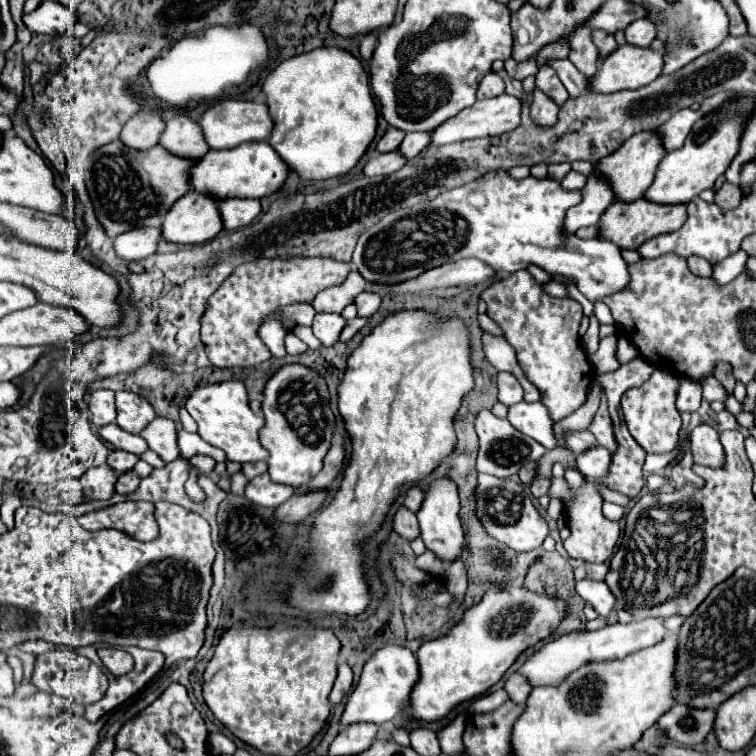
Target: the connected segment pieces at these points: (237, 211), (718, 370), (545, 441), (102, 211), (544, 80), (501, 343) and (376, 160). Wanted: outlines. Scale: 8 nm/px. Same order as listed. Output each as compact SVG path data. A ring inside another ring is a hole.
M221 199L219 201L219 211L223 217L225 229L233 231L239 227L249 225L259 213L261 213L261 203L259 199Z
M718 362L715 366L714 377L725 387L725 389L733 394L736 380L732 375L732 368L725 362Z
M521 401L517 405L511 405L507 419L517 431L521 431L523 435L529 435L537 443L541 443L545 449L559 447L559 443L553 435L553 421L543 403Z
M121 139L99 147L91 155L91 169L87 173L87 191L91 195L99 223L109 237L117 237L135 227L161 227L163 217L173 203L183 197L189 187L189 169L195 159L179 157L155 145L147 151L125 147Z
M541 67L539 73L535 75L535 85L539 91L543 91L547 97L551 97L559 107L569 99L563 83L559 81L557 73L553 67Z
M483 333L483 349L485 349L487 361L489 361L491 365L495 365L499 371L507 371L507 373L515 375L515 377L519 379L523 391L525 391L527 383L531 383L531 381L525 377L523 369L519 367L517 359L515 359L515 351L513 351L513 347L507 343L507 339L503 339L503 337L493 337L493 335L489 335L489 333Z
M399 151L381 153L381 155L371 157L371 159L367 161L367 165L365 165L365 175L389 175L389 173L399 171L405 163L407 163L407 159L405 159Z

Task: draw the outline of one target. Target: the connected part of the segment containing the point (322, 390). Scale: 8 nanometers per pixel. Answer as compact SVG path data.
M285 365L267 381L263 395L265 395L263 401L265 427L261 429L261 445L269 451L267 465L271 479L289 487L299 487L303 483L309 483L309 479L317 471L321 471L321 463L331 445L331 435L335 427L335 417L329 407L329 391L323 377L305 365Z

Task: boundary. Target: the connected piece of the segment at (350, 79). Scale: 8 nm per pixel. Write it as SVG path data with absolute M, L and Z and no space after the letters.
M319 47L309 53L291 57L291 61L283 61L265 79L263 91L267 95L267 105L275 121L269 145L293 171L299 173L301 179L321 181L345 175L367 153L377 131L377 105L371 95L367 71L363 69L361 61L349 51L339 47Z

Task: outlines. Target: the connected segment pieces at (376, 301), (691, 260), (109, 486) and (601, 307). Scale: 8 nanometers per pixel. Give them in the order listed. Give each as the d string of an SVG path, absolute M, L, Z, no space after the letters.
M363 291L363 293L359 293L357 299L355 299L357 315L359 315L359 317L371 317L371 315L379 309L381 299L383 299L383 297L381 297L381 293L377 293L377 291Z
M691 255L691 257L687 257L687 265L689 265L693 275L699 275L699 277L709 277L711 275L711 263L703 257Z
M101 465L101 467L93 467L93 471L87 471L81 479L83 485L83 493L87 499L111 499L111 495L115 493L115 481L117 477L113 475L113 471L109 471L109 467Z
M602 301L594 303L594 315L600 324L614 325L615 321L611 315L610 309Z

